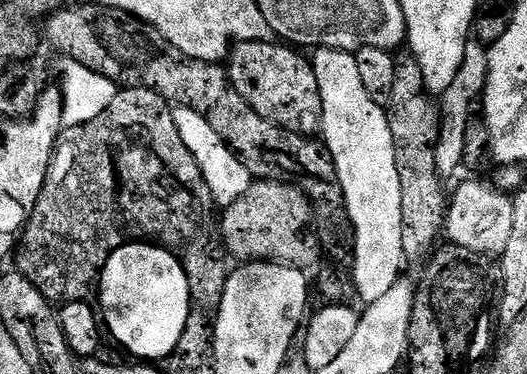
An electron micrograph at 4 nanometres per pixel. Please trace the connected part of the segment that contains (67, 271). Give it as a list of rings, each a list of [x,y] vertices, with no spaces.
[[[120,88],[113,103],[109,103],[97,119],[68,125],[60,132],[41,195],[17,245],[18,272],[27,277],[37,291],[41,291],[46,301],[95,303],[104,296],[99,289],[99,281],[95,277],[87,277],[87,265],[97,263],[97,245],[107,245],[107,225],[173,225],[173,233],[189,237],[191,233],[203,233],[203,229],[207,229],[207,221],[217,221],[217,217],[207,217],[207,209],[217,209],[215,200],[212,198],[203,205],[203,201],[199,201],[199,193],[183,185],[180,173],[186,170],[191,170],[191,177],[195,177],[199,185],[207,181],[197,159],[193,159],[193,151],[185,147],[185,139],[181,139],[181,131],[177,131],[174,119],[163,121],[161,114],[151,113],[154,109],[164,108],[164,105],[163,96],[154,89]]]

